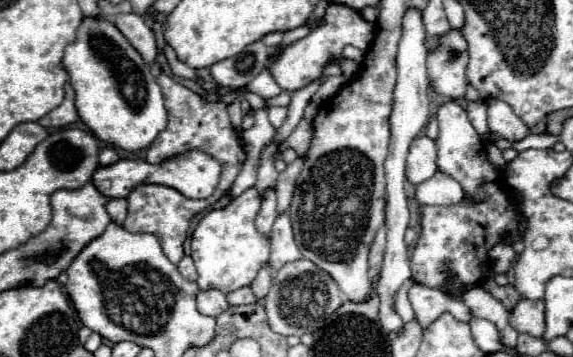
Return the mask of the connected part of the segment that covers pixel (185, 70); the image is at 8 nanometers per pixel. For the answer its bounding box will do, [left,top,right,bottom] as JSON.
[163,43,197,81]

